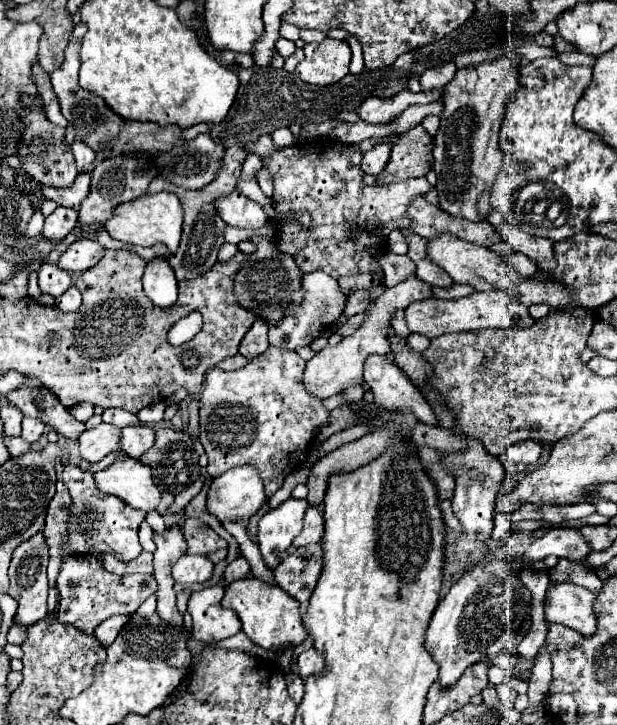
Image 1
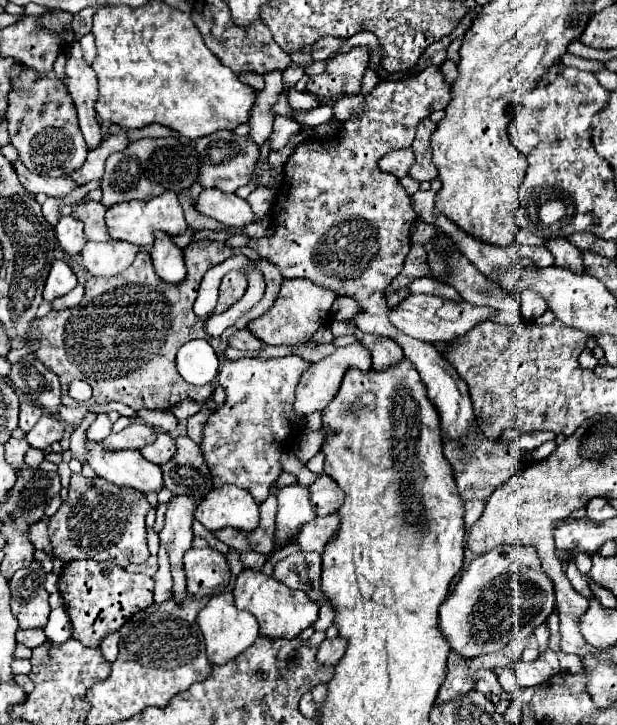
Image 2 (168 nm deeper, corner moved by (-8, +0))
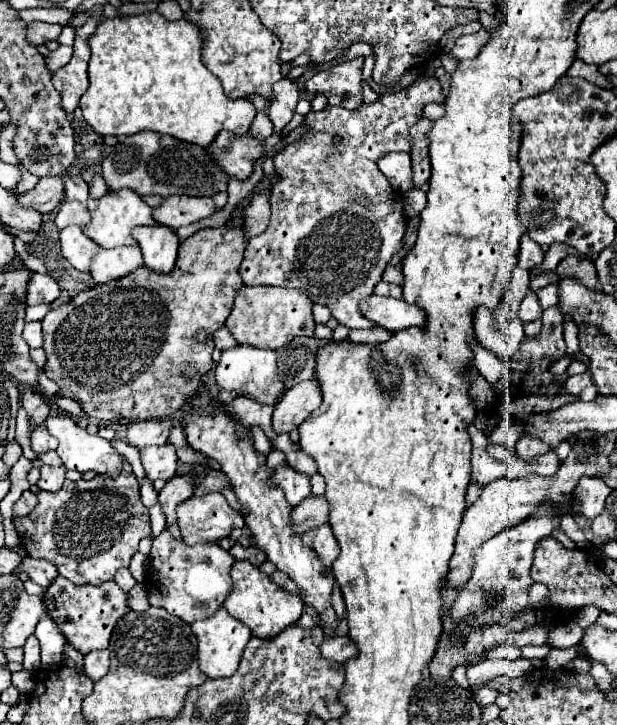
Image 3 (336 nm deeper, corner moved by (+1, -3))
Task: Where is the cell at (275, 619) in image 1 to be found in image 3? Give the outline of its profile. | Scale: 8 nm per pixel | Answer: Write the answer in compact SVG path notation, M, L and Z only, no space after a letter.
M239 560L231 568L231 580L233 580L233 590L225 598L223 608L241 620L253 636L257 638L273 638L277 636L285 626L293 624L299 620L303 614L303 602L297 594L289 594L283 588L279 588L267 574L263 574L257 566L253 566L249 560Z

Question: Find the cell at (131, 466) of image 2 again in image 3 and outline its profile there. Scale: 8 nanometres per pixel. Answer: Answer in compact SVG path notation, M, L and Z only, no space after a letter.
M55 414L55 416L49 416L45 422L31 422L29 420L29 426L31 430L41 426L45 428L49 434L53 434L57 440L59 440L59 446L57 446L57 454L63 462L63 466L67 470L79 470L79 472L87 472L87 470L97 470L99 474L111 474L113 478L121 472L121 466L123 466L123 456L115 452L115 448L111 446L109 440L103 440L99 438L97 434L87 434L87 430L79 428L77 422L67 416L67 414Z

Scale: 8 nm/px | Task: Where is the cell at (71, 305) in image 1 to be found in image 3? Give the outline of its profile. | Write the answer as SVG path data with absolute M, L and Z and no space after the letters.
M45 304L27 308L27 312L25 312L25 322L41 322L49 310L51 310L51 306L45 306Z

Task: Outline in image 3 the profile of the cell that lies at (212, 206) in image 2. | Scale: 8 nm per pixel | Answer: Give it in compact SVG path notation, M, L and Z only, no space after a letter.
M169 196L153 210L155 222L169 228L181 228L211 214L215 214L213 198L193 196Z

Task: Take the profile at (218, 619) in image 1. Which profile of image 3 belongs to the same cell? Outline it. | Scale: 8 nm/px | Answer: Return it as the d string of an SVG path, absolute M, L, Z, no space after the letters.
M219 608L217 614L213 614L211 618L191 624L191 630L199 642L197 658L199 658L199 670L203 674L207 674L209 678L225 678L225 676L231 676L239 668L243 648L251 638L251 630L243 622L229 616L225 608Z

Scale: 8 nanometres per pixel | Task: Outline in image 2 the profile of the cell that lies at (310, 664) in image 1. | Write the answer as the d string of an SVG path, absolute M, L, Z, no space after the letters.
M324 639L322 641L322 645L318 647L318 653L316 653L316 661L320 663L320 665L336 665L340 659L342 659L342 655L344 655L344 651L346 651L346 643L342 643L342 639Z

